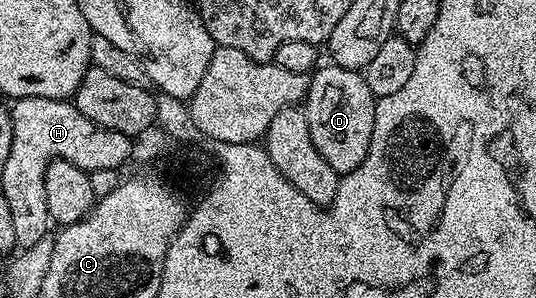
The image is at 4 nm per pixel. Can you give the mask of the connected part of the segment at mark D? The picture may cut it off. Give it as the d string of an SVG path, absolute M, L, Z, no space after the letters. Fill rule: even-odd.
M318 66L312 72L309 91L303 100L303 110L315 149L319 149L323 161L327 161L327 165L331 165L331 169L342 176L354 171L363 157L367 157L375 129L377 99L371 89L367 89L367 81L361 71L328 66Z

